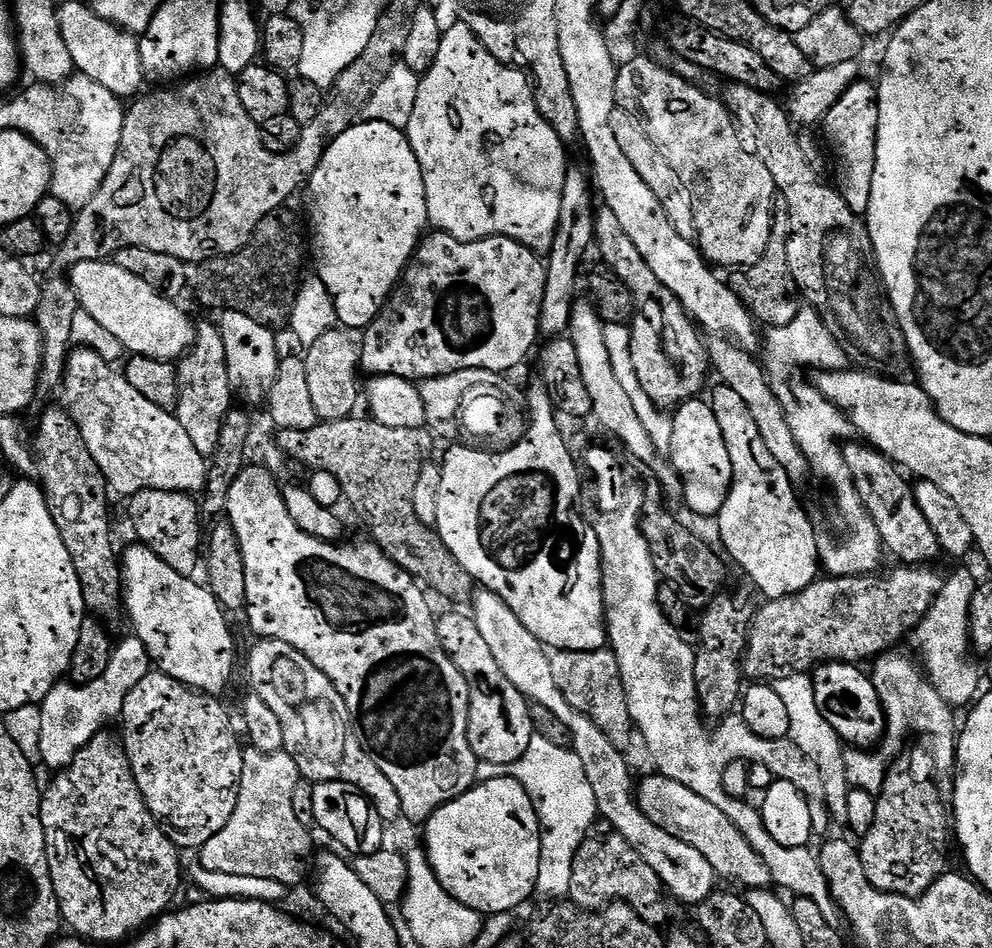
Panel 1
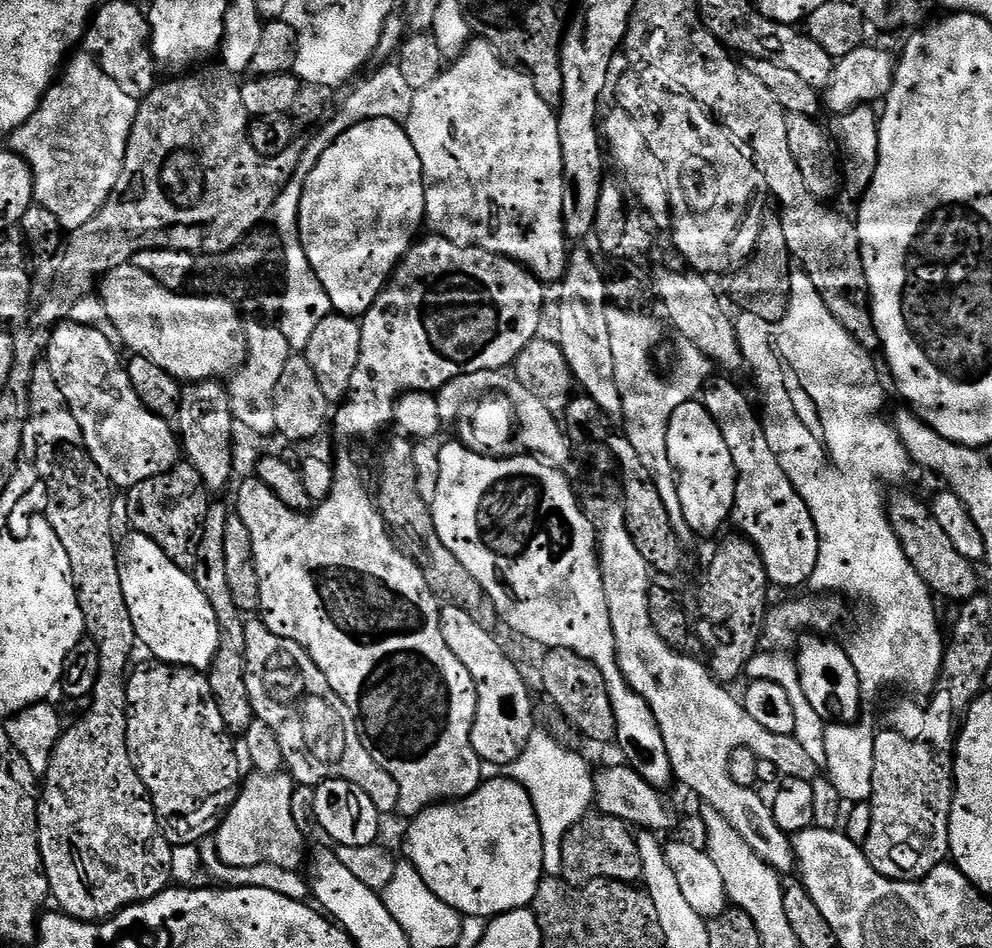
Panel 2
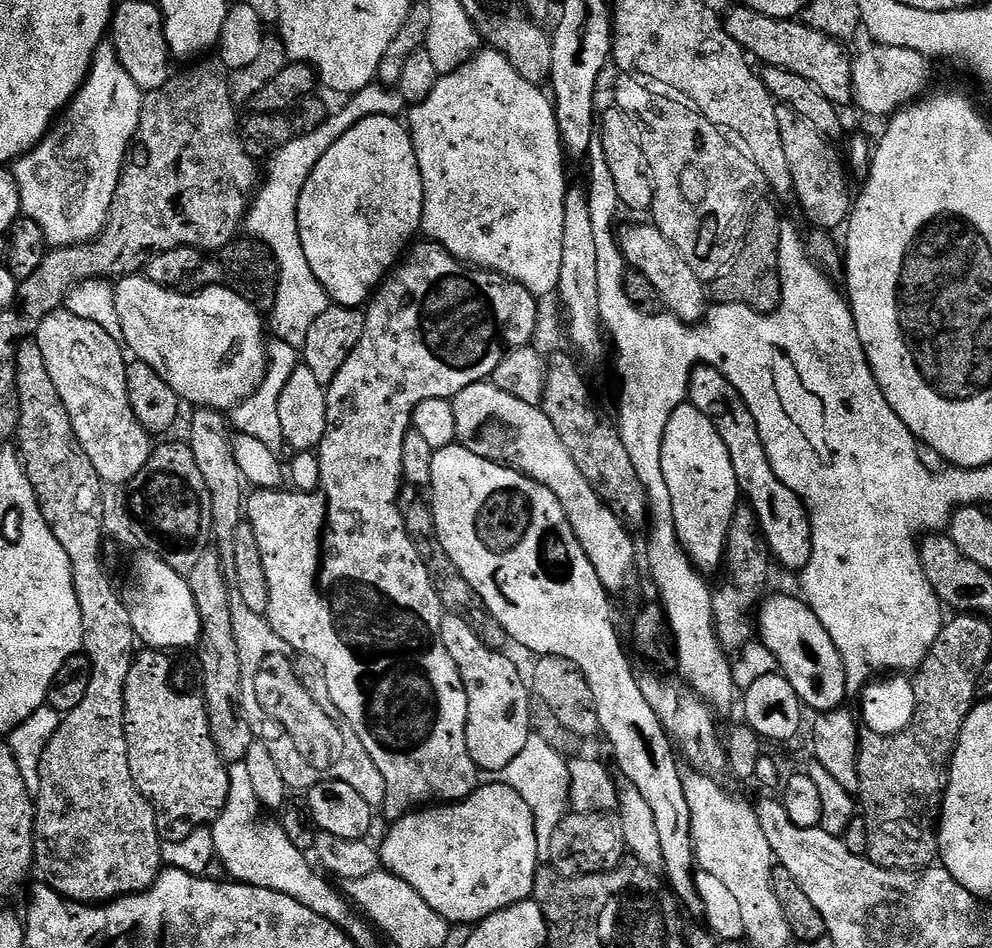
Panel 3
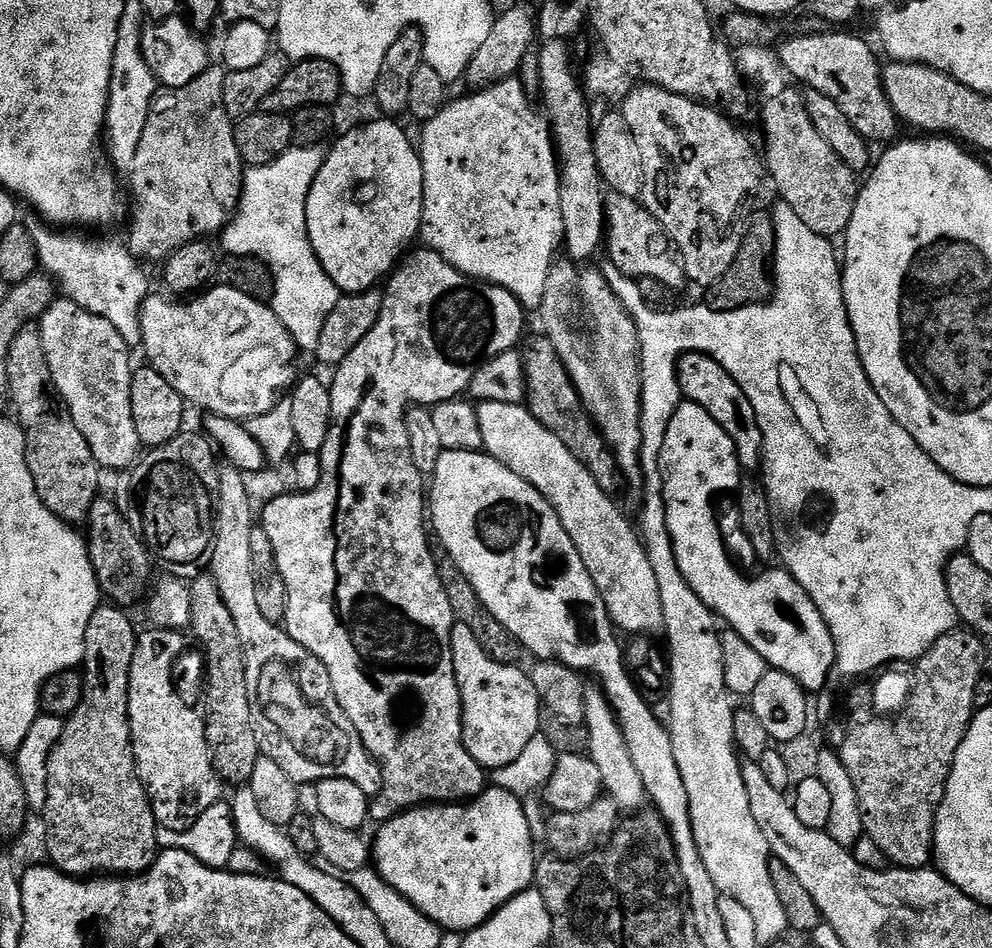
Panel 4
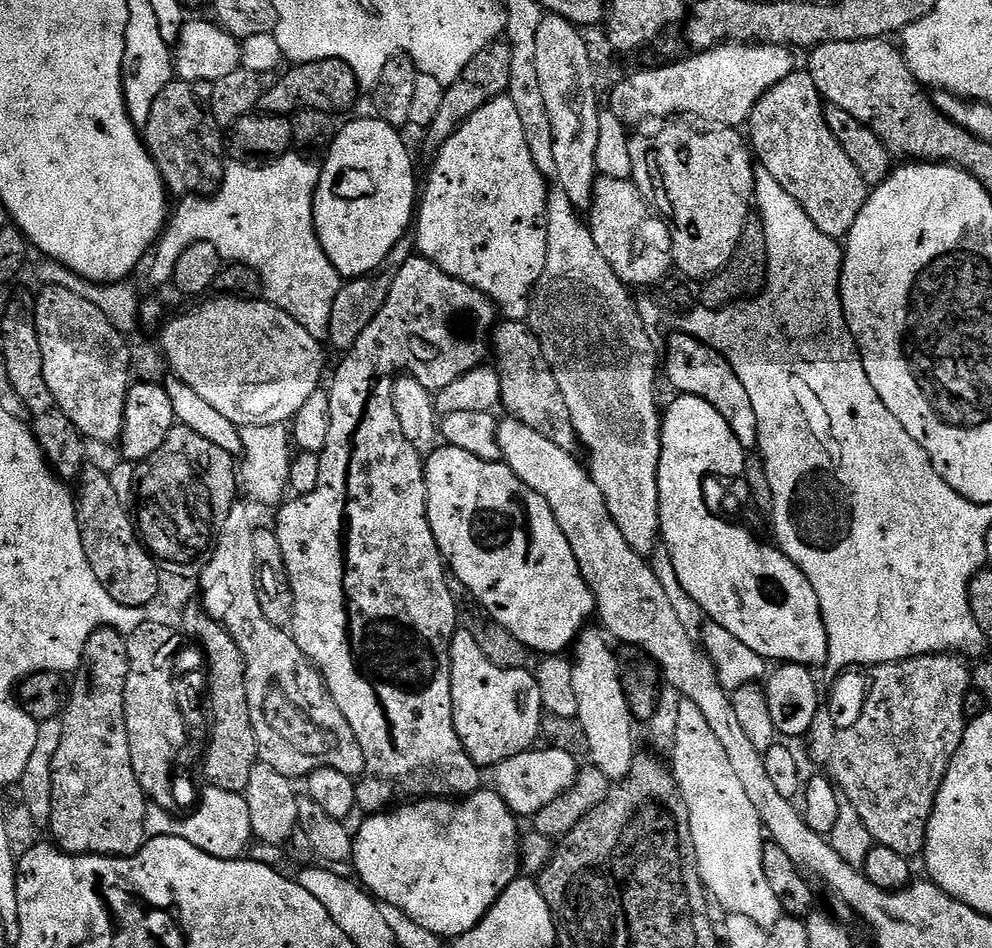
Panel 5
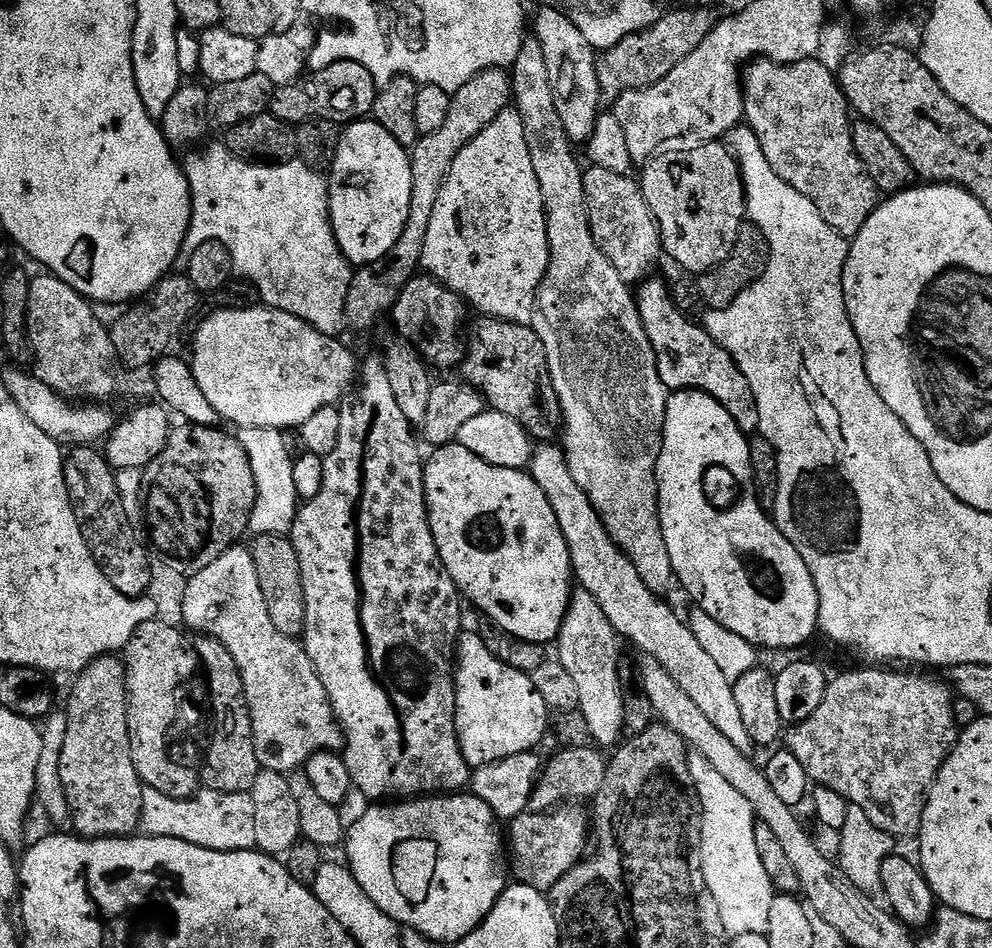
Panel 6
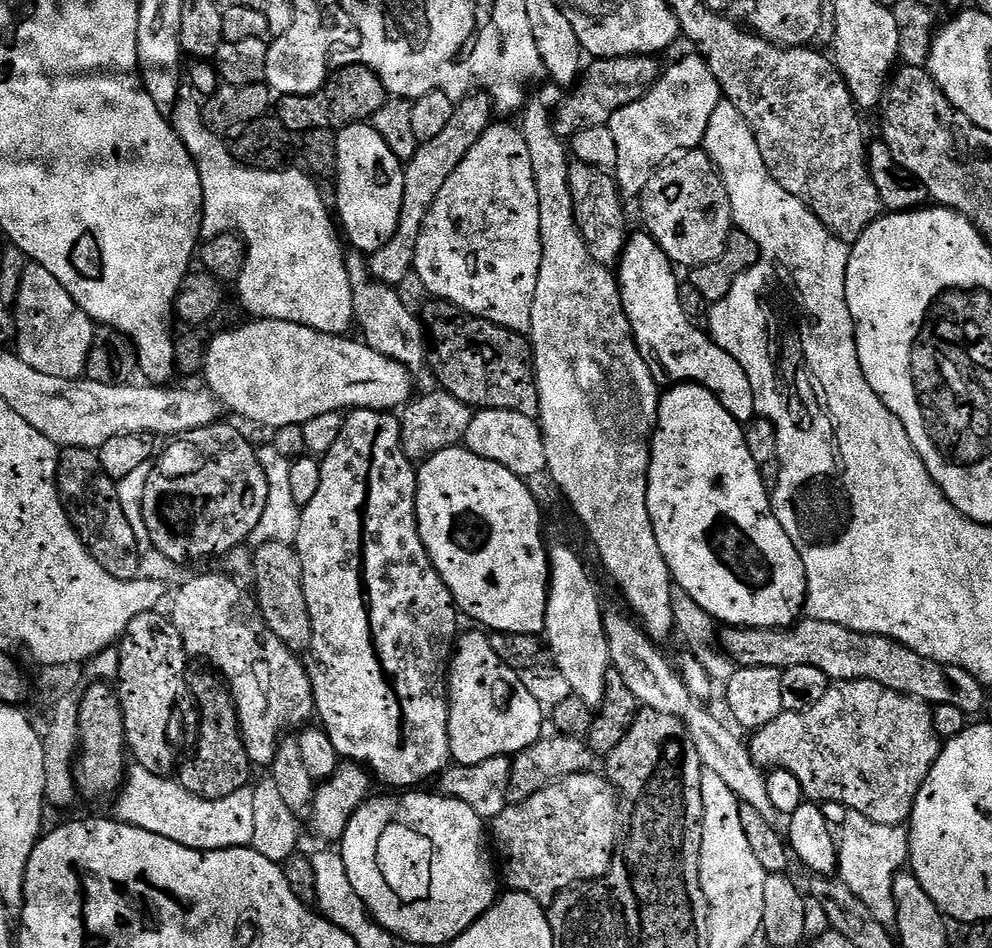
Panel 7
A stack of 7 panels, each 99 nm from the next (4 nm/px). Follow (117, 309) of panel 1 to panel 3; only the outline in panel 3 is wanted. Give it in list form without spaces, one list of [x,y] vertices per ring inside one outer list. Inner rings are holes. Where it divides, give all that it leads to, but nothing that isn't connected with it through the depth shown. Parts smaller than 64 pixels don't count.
[[[144,274],[123,277],[115,285],[115,290],[127,351],[131,355],[133,352],[139,363],[154,369],[185,405],[215,408],[218,412],[227,413],[254,395],[263,383],[270,363],[270,344],[264,341],[266,320],[260,317],[263,315],[253,304],[246,302],[238,293],[229,288],[208,286],[197,296],[183,296],[183,291],[158,286]]]

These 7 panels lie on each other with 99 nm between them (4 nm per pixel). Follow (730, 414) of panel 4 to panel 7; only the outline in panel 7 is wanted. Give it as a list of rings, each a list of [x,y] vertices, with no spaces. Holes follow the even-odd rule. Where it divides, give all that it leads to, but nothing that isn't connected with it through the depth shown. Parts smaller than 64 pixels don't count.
[[[639,231],[629,235],[618,265],[622,306],[628,315],[638,350],[652,367],[657,384],[701,384],[718,397],[741,426],[747,425],[757,415],[750,378],[746,378],[736,359],[718,347],[707,331],[687,320],[680,301],[681,281],[676,280],[677,269],[655,238],[647,231]]]

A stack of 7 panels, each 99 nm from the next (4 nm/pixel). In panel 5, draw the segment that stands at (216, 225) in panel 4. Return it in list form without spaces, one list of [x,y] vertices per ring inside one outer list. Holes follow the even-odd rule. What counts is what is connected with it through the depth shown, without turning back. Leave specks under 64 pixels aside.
[[[177,79],[168,84],[166,90],[154,102],[154,110],[150,110],[150,122],[142,130],[142,139],[148,148],[148,153],[154,158],[158,170],[162,174],[165,185],[169,193],[192,194],[197,191],[200,179],[204,176],[204,156],[200,153],[200,131],[204,128],[204,123],[209,123],[212,115],[212,85],[206,82],[190,82]]]

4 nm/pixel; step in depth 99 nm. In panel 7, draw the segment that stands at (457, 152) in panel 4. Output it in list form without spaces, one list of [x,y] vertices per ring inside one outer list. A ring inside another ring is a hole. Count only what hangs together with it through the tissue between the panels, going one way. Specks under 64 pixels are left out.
[[[493,123],[462,158],[458,170],[450,174],[438,194],[422,234],[416,243],[415,279],[424,283],[435,299],[447,302],[461,313],[489,320],[511,332],[532,331],[534,290],[538,290],[538,270],[542,266],[542,238],[538,222],[538,193],[526,142],[519,127]]]

